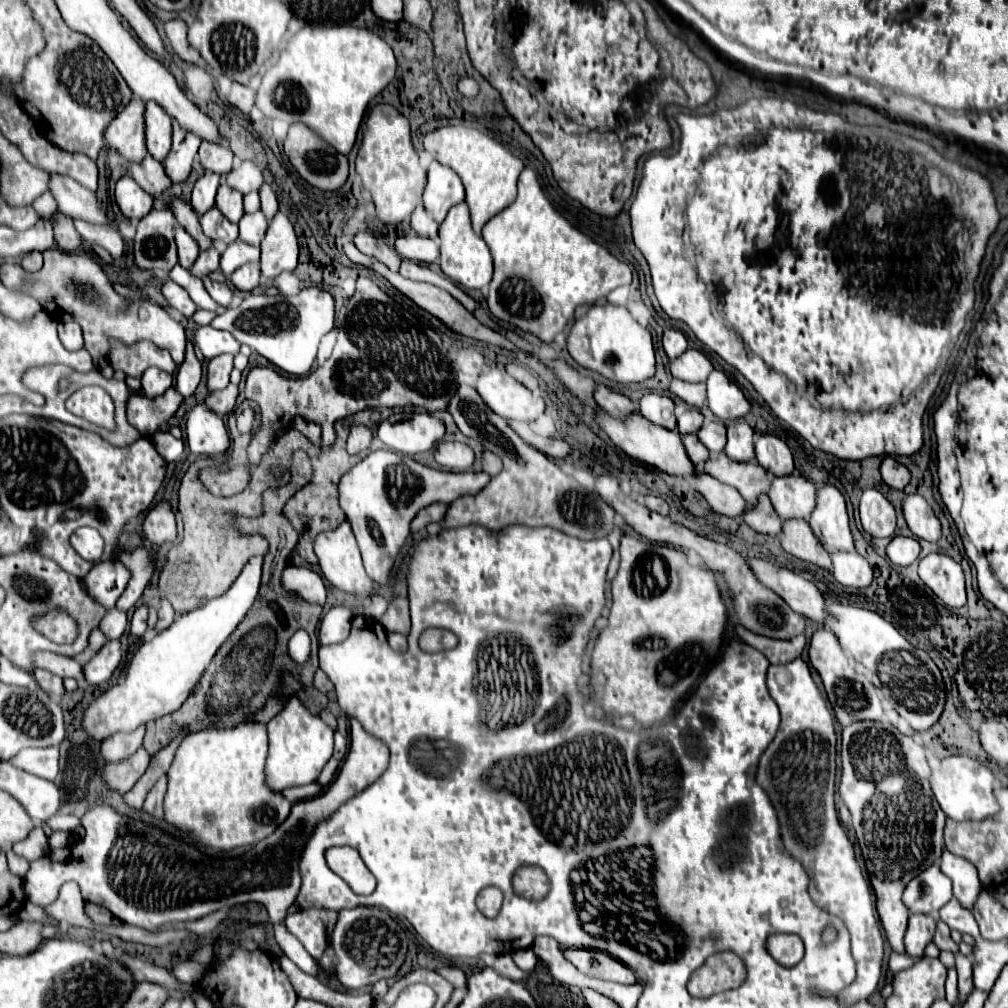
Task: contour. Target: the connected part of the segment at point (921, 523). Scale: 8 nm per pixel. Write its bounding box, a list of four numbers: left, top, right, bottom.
[903,494,941,542]

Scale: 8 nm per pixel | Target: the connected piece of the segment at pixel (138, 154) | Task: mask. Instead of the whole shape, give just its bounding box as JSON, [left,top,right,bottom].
[105,96,147,162]

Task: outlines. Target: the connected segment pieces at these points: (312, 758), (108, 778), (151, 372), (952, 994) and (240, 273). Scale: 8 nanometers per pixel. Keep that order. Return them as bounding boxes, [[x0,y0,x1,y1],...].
[[265,696,333,792],[103,746,151,794],[141,368,173,396],[947,968,957,1004],[231,262,261,290]]

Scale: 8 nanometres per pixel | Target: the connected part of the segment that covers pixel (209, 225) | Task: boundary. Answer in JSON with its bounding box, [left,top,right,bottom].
[199,206,239,246]

